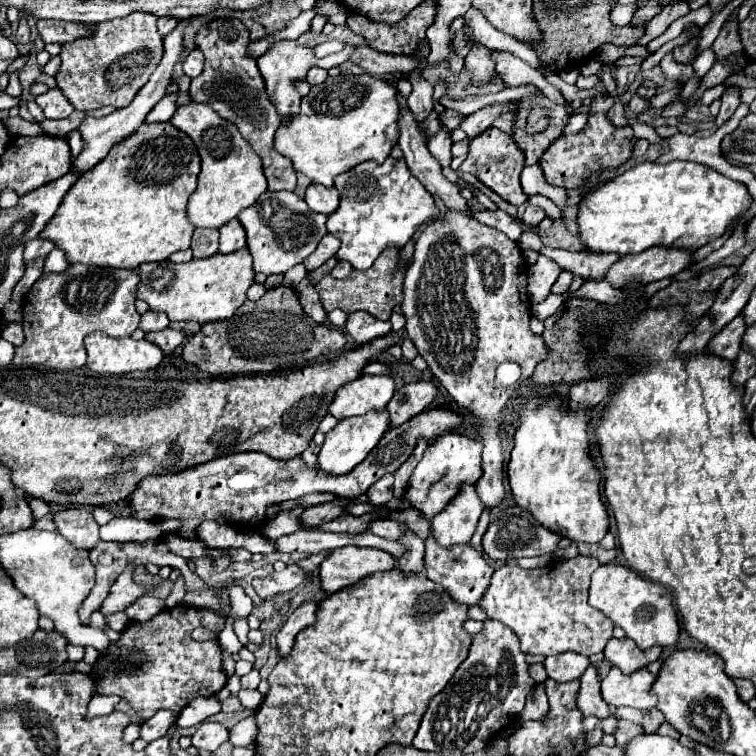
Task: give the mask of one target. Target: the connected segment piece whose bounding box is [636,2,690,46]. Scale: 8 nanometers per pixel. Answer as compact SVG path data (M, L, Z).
M674 2L674 4L666 6L666 8L662 8L662 12L656 14L656 16L652 18L652 22L646 26L646 34L642 36L642 40L638 40L636 44L638 44L638 46L646 46L650 40L654 40L654 38L658 38L660 34L664 34L666 28L668 28L674 20L678 20L680 16L686 16L688 12L690 12L690 8L688 8L686 2Z

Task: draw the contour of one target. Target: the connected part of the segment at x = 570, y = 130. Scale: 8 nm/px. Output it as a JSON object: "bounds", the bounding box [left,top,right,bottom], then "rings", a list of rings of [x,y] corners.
{"bounds":[562,114,588,135],"rings":[[[588,114],[572,115],[564,127],[562,135],[576,134],[584,128],[588,120]]]}

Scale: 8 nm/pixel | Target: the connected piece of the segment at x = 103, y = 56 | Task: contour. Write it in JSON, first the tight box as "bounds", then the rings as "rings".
{"bounds":[56,12,164,110],"rings":[[[134,12],[120,20],[96,24],[96,32],[90,38],[78,38],[62,44],[62,62],[56,82],[76,110],[98,110],[104,106],[124,108],[132,102],[164,54],[156,20],[158,18],[154,14]]]}

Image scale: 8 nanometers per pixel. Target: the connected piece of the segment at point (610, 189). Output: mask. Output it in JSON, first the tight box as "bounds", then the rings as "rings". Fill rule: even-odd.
{"bounds":[578,160,752,256],"rings":[[[674,160],[668,164],[654,164],[654,162],[640,162],[614,180],[596,186],[594,190],[586,192],[584,198],[578,202],[578,234],[582,242],[592,252],[616,252],[620,256],[624,254],[636,254],[644,252],[652,246],[678,246],[686,250],[698,250],[704,244],[708,244],[714,238],[720,238],[738,214],[746,212],[752,204],[752,196],[748,194],[746,186],[740,182],[734,182],[720,172],[706,168],[704,164],[696,162],[684,162]]]}

